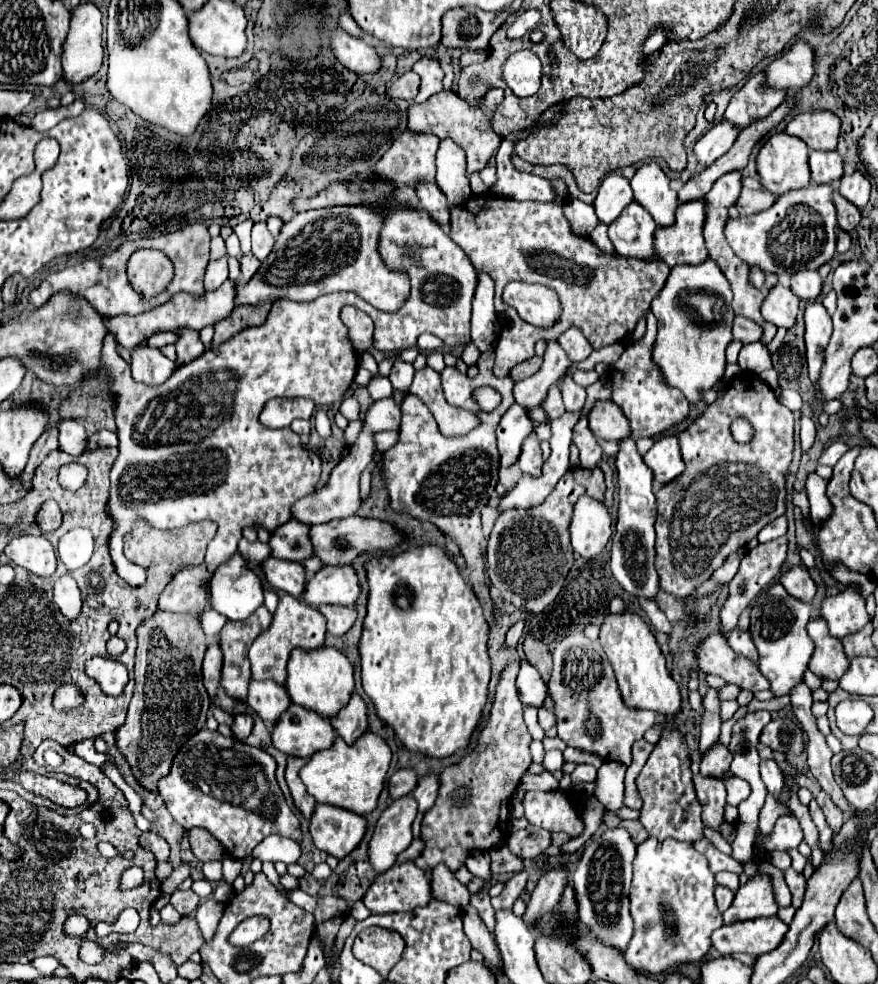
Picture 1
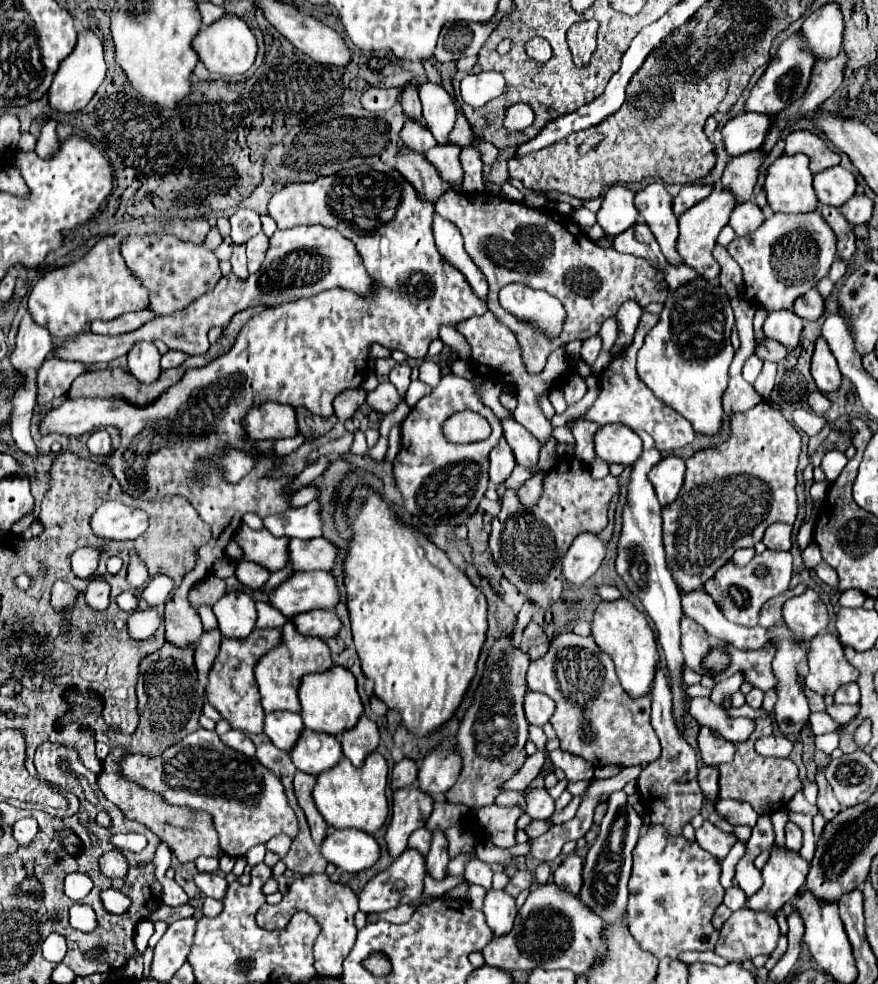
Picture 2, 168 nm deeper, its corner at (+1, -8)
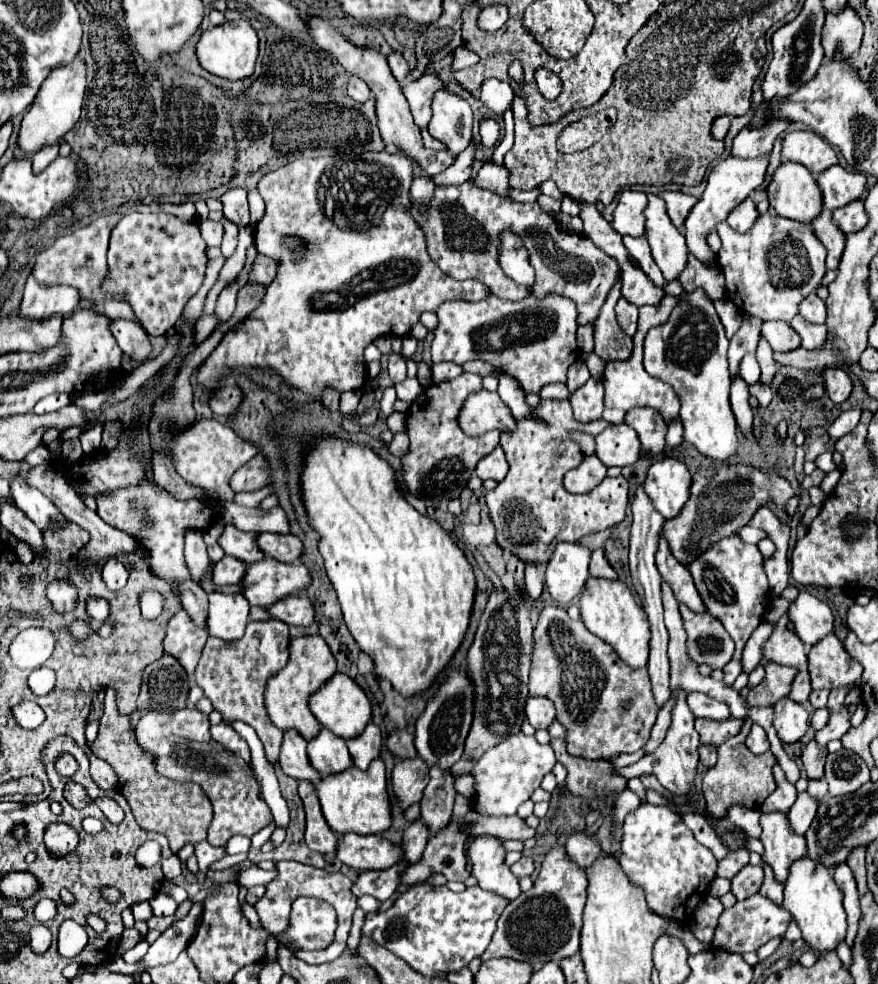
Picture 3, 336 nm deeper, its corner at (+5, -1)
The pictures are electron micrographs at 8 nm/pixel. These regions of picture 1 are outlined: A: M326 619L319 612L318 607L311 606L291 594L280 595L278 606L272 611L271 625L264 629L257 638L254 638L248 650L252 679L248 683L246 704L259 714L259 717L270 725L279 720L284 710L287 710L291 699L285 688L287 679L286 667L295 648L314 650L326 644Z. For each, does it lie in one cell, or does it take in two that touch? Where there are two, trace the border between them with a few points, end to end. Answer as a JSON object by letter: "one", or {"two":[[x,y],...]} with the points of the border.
{"A":{"two":[[252,679],[270,678],[284,685]]}}

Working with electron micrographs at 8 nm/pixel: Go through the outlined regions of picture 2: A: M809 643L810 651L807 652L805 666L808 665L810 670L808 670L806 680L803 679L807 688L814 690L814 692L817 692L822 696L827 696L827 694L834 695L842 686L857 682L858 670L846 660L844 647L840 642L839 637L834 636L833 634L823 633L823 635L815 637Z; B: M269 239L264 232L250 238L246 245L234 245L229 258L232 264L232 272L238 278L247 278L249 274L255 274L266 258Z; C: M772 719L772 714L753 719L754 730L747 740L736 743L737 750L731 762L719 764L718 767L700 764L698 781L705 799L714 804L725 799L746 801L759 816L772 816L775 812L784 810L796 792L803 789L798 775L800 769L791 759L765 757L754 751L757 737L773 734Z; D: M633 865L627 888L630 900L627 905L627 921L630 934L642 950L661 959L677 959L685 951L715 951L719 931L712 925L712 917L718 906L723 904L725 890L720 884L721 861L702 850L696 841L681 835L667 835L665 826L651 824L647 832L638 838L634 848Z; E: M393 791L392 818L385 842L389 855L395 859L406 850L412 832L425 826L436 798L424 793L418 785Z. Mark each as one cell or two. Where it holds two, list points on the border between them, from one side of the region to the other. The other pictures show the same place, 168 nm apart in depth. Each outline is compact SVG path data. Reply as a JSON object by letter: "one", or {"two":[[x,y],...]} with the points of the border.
{"A":"one","B":{"two":[[245,245],[246,269],[249,273]]},"C":{"two":[[718,767],[717,797],[719,799]]},"D":"one","E":"one"}

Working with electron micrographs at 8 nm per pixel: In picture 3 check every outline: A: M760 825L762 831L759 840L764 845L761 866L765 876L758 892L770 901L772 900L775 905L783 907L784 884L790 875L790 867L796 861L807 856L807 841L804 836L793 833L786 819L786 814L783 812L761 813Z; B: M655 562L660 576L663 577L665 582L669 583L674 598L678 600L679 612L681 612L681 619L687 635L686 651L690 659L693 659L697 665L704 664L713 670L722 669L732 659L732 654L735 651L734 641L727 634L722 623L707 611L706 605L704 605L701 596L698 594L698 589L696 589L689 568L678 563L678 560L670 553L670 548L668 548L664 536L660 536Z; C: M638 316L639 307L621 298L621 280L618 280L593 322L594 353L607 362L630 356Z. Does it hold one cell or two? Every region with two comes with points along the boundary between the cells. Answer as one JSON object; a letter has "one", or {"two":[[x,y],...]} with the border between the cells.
{"A":{"two":[[762,864],[764,862],[767,864],[773,872],[773,877],[778,882],[784,883]]},"B":{"two":[[679,604],[685,604],[692,610],[700,613],[708,612]]},"C":{"two":[[620,297],[614,306],[614,316],[618,326],[630,338]]}}

